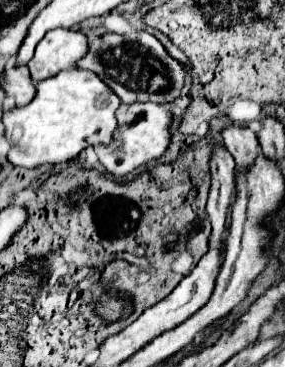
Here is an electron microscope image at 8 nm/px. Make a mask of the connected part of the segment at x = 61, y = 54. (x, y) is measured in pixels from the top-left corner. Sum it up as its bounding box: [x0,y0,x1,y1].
[29,29,89,83]

